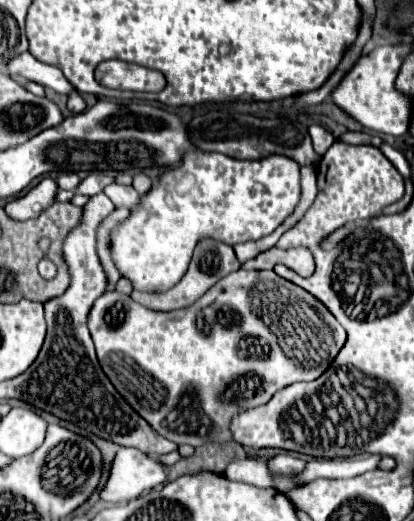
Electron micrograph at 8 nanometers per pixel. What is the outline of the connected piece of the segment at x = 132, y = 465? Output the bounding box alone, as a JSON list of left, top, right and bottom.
[100,448,168,504]

